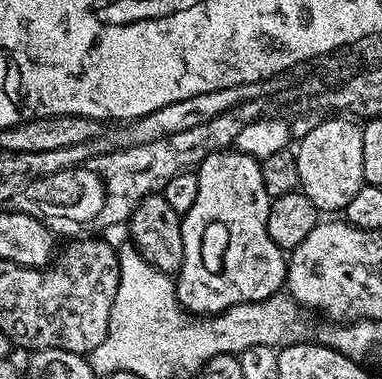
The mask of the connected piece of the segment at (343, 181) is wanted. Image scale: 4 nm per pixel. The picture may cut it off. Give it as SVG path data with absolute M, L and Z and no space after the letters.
M323 119L309 135L298 141L294 155L297 159L299 189L317 206L320 214L338 214L347 206L349 199L361 191L365 183L365 155L361 152L362 146L363 130L351 119Z

